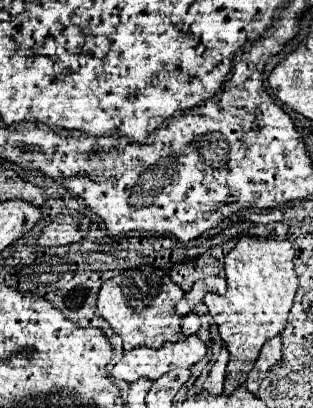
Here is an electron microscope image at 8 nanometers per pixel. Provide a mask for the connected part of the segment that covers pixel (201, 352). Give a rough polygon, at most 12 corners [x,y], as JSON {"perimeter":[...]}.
{"perimeter":[[197,336],[135,348],[113,368],[115,380],[157,380],[191,368],[207,348]]}

